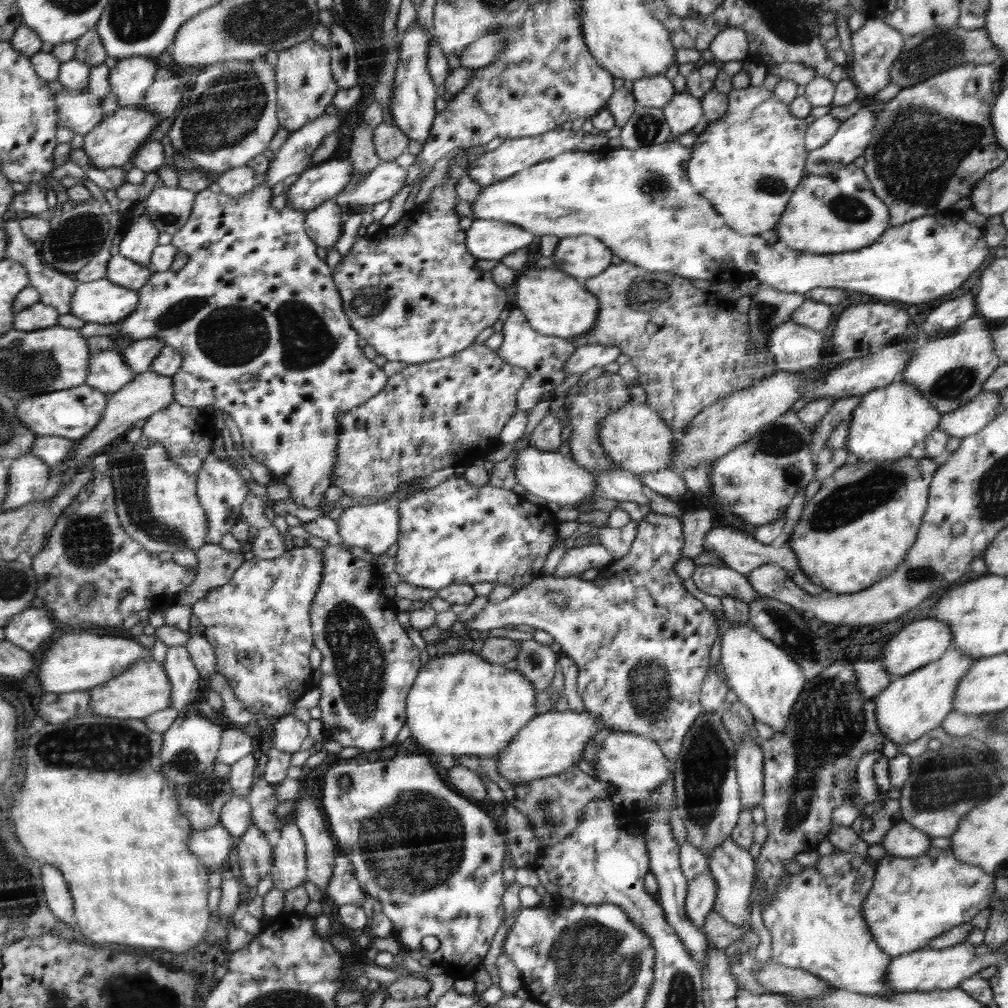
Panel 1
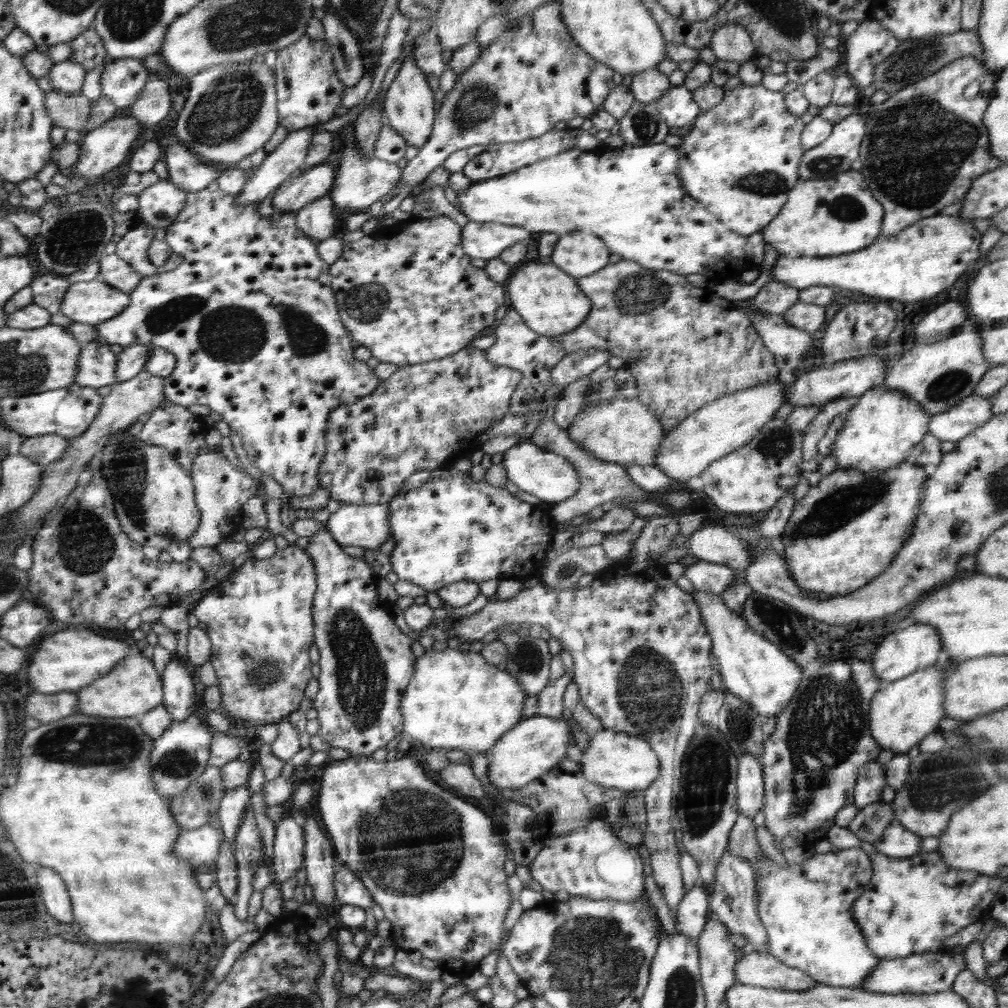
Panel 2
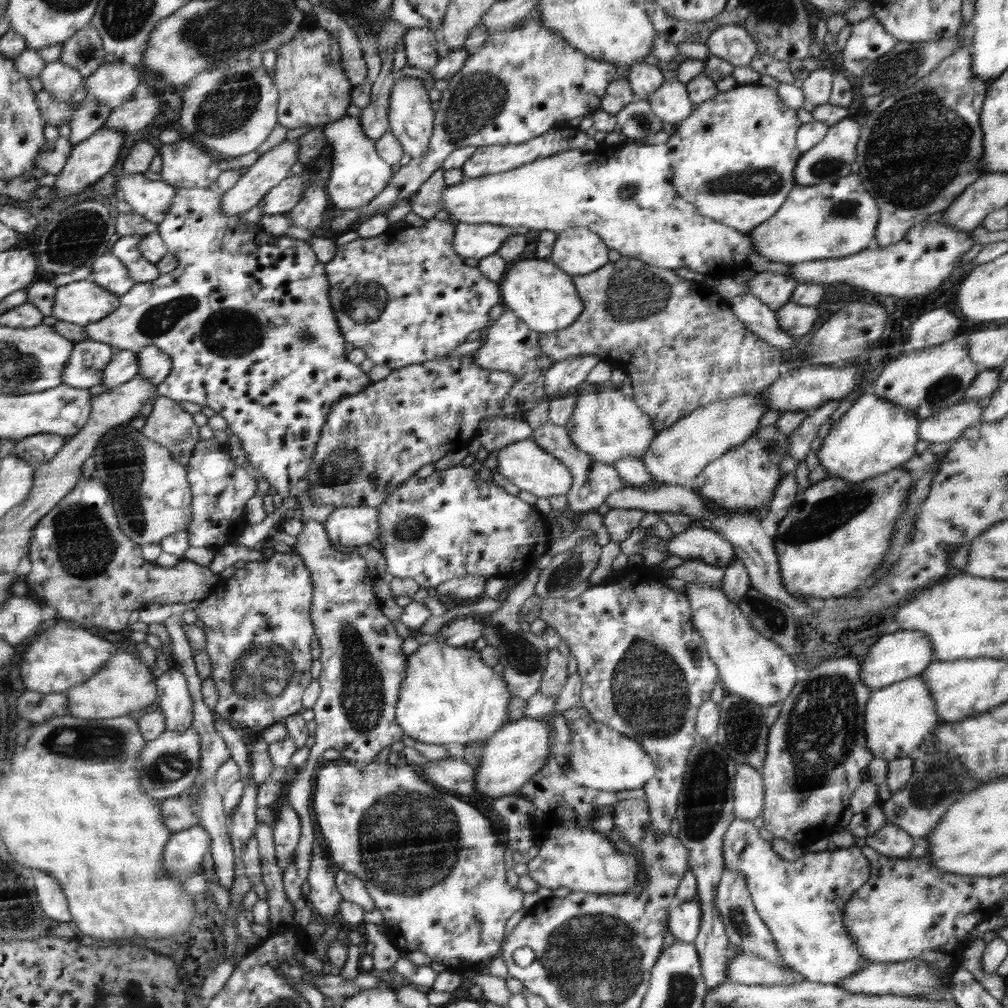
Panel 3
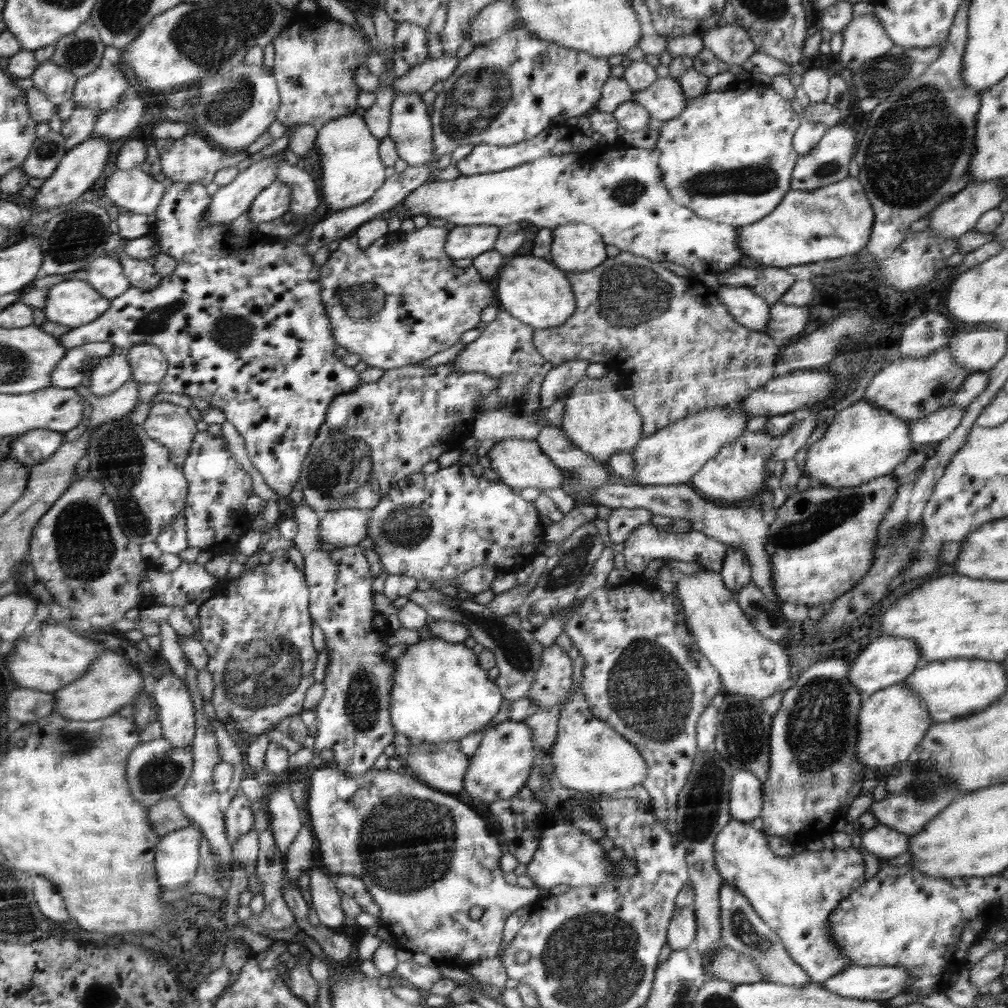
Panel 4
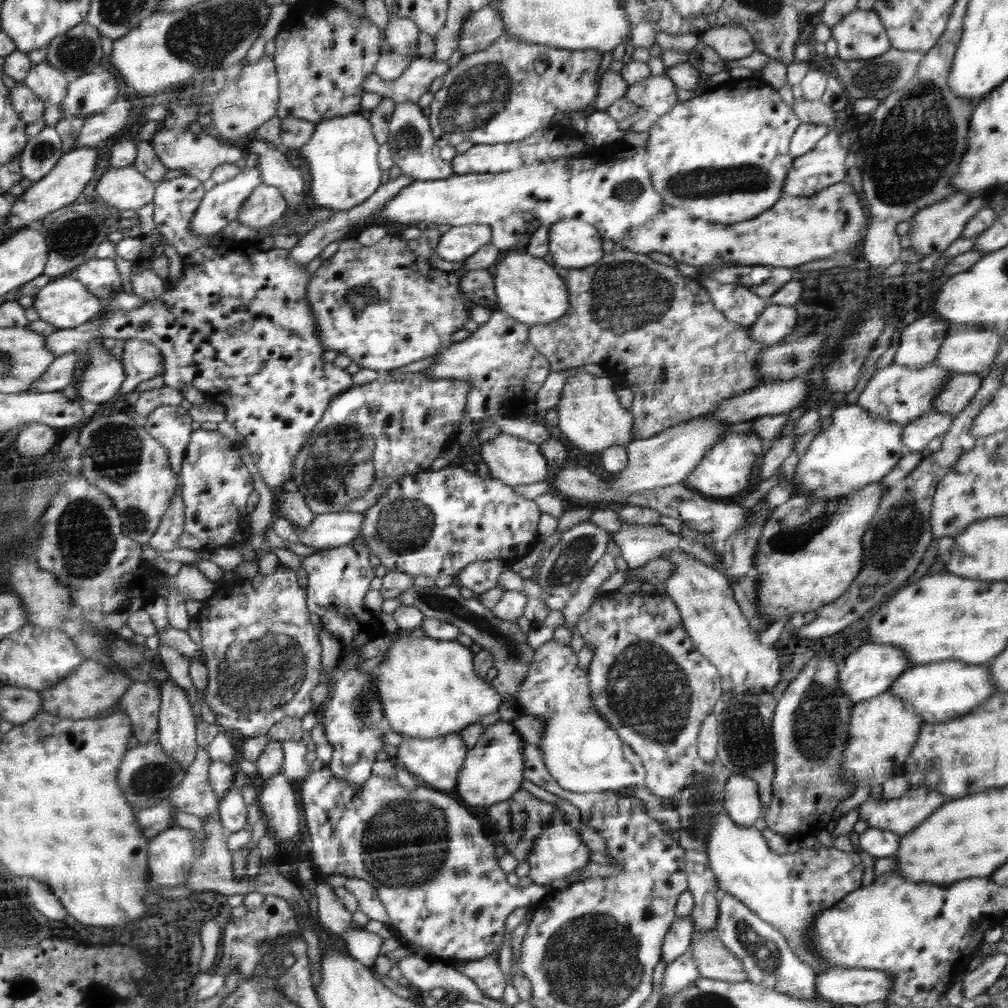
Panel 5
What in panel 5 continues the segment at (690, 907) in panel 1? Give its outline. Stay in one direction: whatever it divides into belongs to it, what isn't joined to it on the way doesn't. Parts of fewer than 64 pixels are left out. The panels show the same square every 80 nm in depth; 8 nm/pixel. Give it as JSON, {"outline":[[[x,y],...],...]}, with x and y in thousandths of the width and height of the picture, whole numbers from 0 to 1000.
{"outline":[[[685,908],[670,910],[665,918],[665,923],[663,923],[663,929],[659,930],[657,936],[657,952],[662,958],[667,952],[671,952],[672,949],[683,943],[688,924],[688,917]]]}

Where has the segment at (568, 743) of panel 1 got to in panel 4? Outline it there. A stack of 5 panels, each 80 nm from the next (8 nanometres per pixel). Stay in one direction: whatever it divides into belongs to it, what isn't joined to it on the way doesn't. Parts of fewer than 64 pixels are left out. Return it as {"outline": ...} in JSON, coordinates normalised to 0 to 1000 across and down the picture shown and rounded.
{"outline":[[[501,714],[479,726],[474,743],[466,752],[462,768],[459,772],[459,783],[468,794],[487,798],[491,794],[502,794],[510,791],[518,778],[525,774],[530,746],[528,746],[528,728],[519,716]]]}

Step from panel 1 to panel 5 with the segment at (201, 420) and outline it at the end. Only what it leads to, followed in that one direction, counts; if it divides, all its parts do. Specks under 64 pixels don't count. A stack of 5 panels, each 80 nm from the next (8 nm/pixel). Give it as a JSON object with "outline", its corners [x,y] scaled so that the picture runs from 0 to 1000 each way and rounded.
{"outline":[[[161,402],[152,407],[141,421],[151,435],[162,439],[169,447],[170,462],[179,469],[185,456],[186,442],[189,438],[190,415],[188,406],[179,402]]]}

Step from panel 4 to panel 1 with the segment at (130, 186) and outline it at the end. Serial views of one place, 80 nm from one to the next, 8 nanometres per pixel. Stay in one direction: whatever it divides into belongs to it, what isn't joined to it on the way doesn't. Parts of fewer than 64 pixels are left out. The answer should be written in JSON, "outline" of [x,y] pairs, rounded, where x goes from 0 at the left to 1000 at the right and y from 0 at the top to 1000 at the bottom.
{"outline":[[[158,179],[144,196],[146,215],[158,227],[158,242],[169,241],[188,214],[193,197],[191,188],[167,186]]]}

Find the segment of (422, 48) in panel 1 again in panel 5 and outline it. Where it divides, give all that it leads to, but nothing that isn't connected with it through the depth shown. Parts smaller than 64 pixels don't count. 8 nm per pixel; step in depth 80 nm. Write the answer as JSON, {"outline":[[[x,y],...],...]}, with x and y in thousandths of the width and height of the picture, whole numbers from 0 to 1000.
{"outline":[[[398,101],[392,108],[386,121],[386,137],[384,145],[387,146],[388,158],[391,164],[397,167],[398,173],[409,178],[441,178],[450,173],[446,162],[440,161],[433,145],[433,137],[429,134],[426,117],[419,112],[413,101]]]}

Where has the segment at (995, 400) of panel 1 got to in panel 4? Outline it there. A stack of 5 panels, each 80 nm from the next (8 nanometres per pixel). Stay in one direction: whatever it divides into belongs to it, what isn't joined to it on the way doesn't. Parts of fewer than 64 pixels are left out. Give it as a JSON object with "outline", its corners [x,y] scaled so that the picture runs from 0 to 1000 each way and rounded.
{"outline":[[[942,402],[904,420],[903,437],[906,442],[936,438],[951,421],[957,404]]]}

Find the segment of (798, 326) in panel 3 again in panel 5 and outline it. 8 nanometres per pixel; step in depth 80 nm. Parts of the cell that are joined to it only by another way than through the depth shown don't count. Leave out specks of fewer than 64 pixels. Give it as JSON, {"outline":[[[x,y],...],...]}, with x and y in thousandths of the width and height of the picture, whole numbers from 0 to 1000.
{"outline":[[[759,301],[759,306],[750,319],[743,323],[745,336],[764,342],[772,340],[790,325],[790,315],[792,311],[786,303]]]}

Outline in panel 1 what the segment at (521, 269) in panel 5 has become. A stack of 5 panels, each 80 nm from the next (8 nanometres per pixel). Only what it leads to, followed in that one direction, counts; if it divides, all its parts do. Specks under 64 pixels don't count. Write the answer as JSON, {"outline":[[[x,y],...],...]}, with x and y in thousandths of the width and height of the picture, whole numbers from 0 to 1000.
{"outline":[[[528,266],[516,271],[512,278],[512,301],[527,323],[536,331],[566,336],[582,332],[593,318],[594,297],[579,286],[580,278],[571,278],[553,266]]]}

